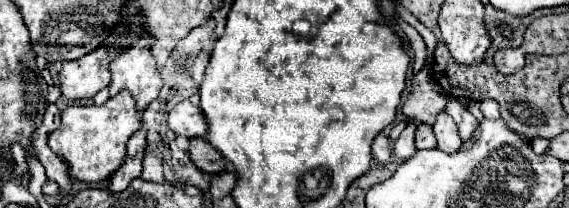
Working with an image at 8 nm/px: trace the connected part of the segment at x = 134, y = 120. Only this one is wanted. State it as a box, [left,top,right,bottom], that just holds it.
[49,92,141,182]

